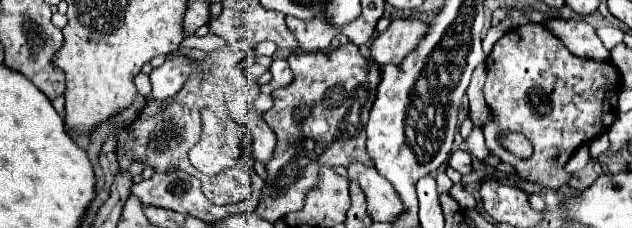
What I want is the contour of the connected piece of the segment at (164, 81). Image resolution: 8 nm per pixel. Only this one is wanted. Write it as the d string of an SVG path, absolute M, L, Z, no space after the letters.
M185 56L167 58L163 66L153 68L153 72L149 74L153 90L149 96L145 96L145 104L173 98L183 88L183 82L187 80L187 70L195 70L195 68L189 66Z

